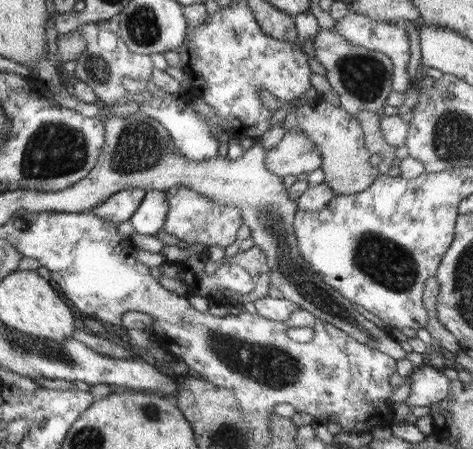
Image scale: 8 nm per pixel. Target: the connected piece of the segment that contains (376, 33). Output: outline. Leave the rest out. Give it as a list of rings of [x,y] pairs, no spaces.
[[[348,11],[344,18],[335,22],[333,29],[348,42],[370,50],[382,52],[393,62],[393,78],[391,85],[394,91],[406,93],[412,86],[413,79],[408,75],[407,68],[410,62],[410,36],[401,24],[374,22],[363,14]]]

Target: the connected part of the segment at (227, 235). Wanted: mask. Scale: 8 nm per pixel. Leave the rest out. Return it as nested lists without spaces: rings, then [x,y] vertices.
[[[185,186],[170,188],[165,193],[169,204],[163,226],[166,233],[177,236],[190,247],[197,248],[218,245],[218,248],[225,249],[227,245],[238,242],[238,224],[243,223],[238,220],[238,216],[234,216],[234,212],[226,212],[226,207]]]

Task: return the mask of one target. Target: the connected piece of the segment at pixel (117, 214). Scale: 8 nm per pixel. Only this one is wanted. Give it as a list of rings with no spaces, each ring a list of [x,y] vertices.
[[[125,188],[110,196],[102,204],[97,204],[90,211],[117,225],[130,220],[130,217],[138,210],[145,194],[146,190],[142,188]]]

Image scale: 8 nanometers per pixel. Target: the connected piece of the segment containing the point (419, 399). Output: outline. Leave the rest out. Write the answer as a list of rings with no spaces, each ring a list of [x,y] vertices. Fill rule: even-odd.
[[[432,366],[415,368],[408,382],[411,384],[411,394],[404,403],[411,412],[413,409],[429,407],[430,404],[445,400],[451,384],[451,380]]]

